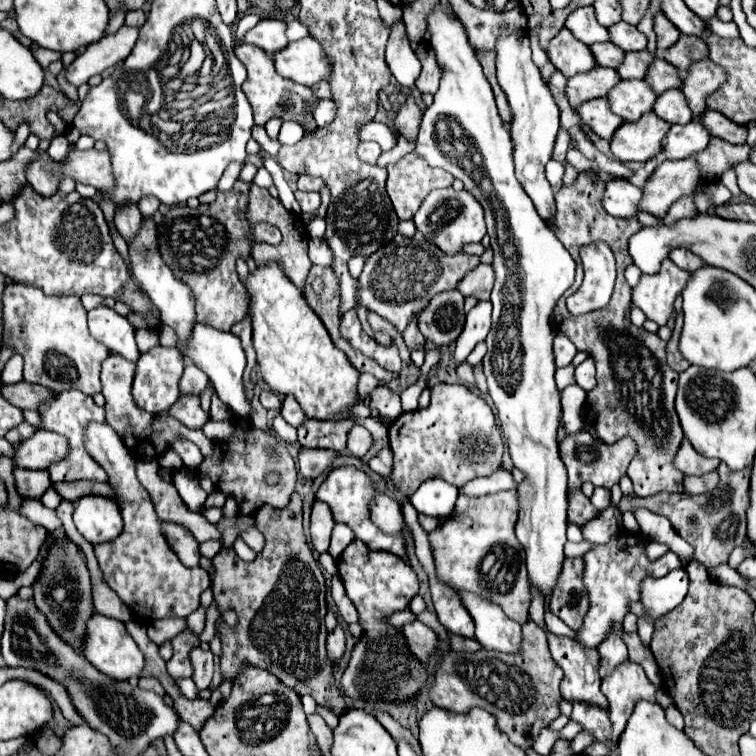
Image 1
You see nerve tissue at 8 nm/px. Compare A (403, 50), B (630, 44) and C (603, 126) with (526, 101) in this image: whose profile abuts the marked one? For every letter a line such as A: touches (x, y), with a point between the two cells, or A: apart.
A: apart
B: apart
C: apart

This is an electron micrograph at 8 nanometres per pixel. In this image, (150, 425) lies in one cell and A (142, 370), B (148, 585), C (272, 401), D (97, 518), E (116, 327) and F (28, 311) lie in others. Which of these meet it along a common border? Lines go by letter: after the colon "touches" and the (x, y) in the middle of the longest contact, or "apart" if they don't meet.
A: touches (135, 401)
B: touches (120, 439)
C: apart
D: apart
E: touches (123, 356)
F: touches (100, 372)

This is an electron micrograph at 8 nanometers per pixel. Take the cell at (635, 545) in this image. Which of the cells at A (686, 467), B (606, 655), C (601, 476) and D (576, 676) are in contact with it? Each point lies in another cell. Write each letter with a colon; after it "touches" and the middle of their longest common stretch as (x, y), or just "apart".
A: apart
B: touches (604, 638)
C: apart
D: touches (584, 644)

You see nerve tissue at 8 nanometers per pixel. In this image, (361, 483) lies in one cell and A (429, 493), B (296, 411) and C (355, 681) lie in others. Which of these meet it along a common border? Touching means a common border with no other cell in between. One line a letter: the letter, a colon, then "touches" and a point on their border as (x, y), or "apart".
A: apart
B: apart
C: touches (380, 549)

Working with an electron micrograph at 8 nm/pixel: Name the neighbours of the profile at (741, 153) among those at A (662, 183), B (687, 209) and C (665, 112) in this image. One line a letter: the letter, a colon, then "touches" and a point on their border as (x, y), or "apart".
A: touches (699, 167)
B: apart
C: apart

